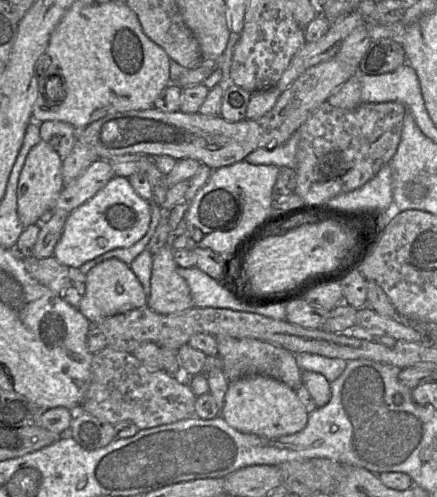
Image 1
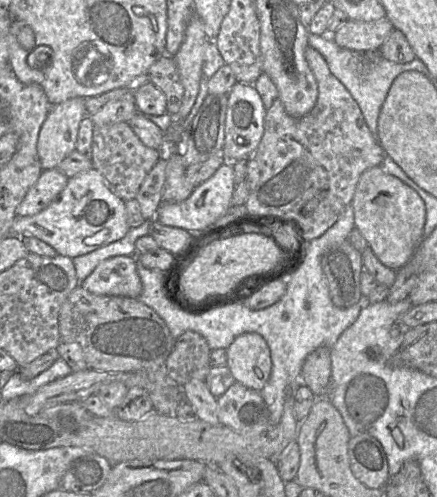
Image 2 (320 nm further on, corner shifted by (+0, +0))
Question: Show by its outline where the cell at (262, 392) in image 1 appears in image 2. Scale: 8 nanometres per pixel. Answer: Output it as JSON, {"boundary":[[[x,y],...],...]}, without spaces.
{"boundary":[[[258,333],[241,334],[227,349],[226,365],[236,382],[261,391],[272,371],[270,348]]]}

